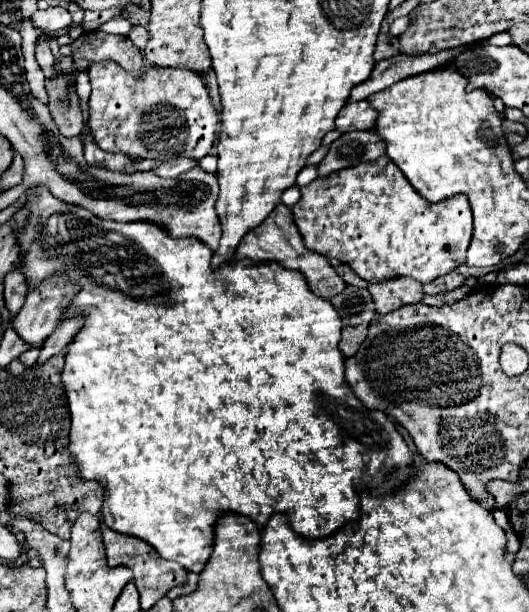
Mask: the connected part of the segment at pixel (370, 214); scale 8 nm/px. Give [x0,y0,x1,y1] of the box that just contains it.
[292,155,472,283]

